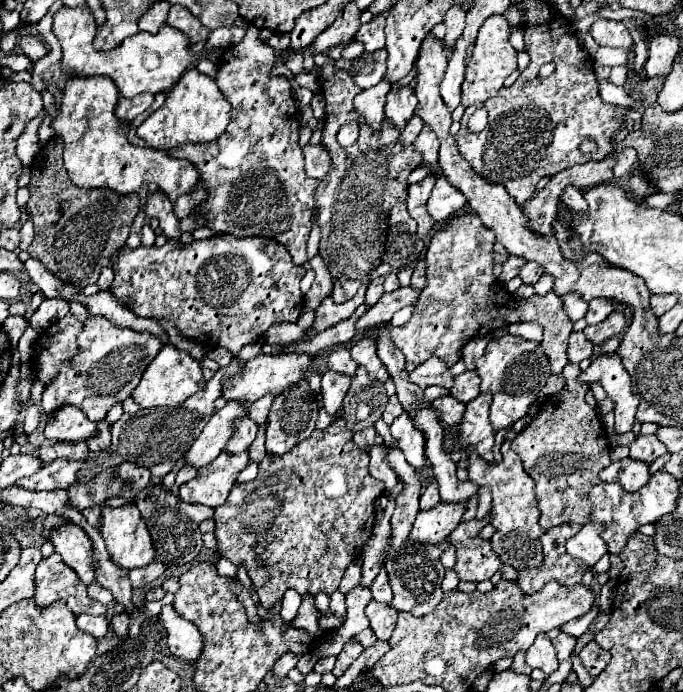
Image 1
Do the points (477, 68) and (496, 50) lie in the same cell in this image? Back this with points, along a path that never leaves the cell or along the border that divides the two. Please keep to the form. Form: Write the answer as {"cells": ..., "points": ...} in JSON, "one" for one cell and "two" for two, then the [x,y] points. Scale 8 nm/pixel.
{"cells":"one","points":[[494,58]]}

